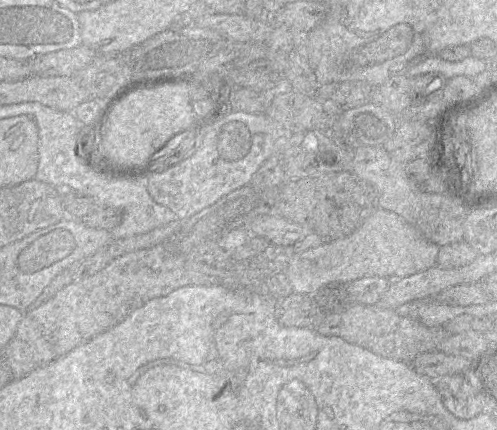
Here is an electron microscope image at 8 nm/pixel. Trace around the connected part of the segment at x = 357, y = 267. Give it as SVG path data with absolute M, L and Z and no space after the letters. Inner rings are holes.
M377 208L348 236L325 241L323 244L303 252L290 253L287 257L287 268L284 273L294 293L313 294L329 283L349 284L354 280L370 276L399 279L427 270L436 265L439 247L400 215L386 209Z

